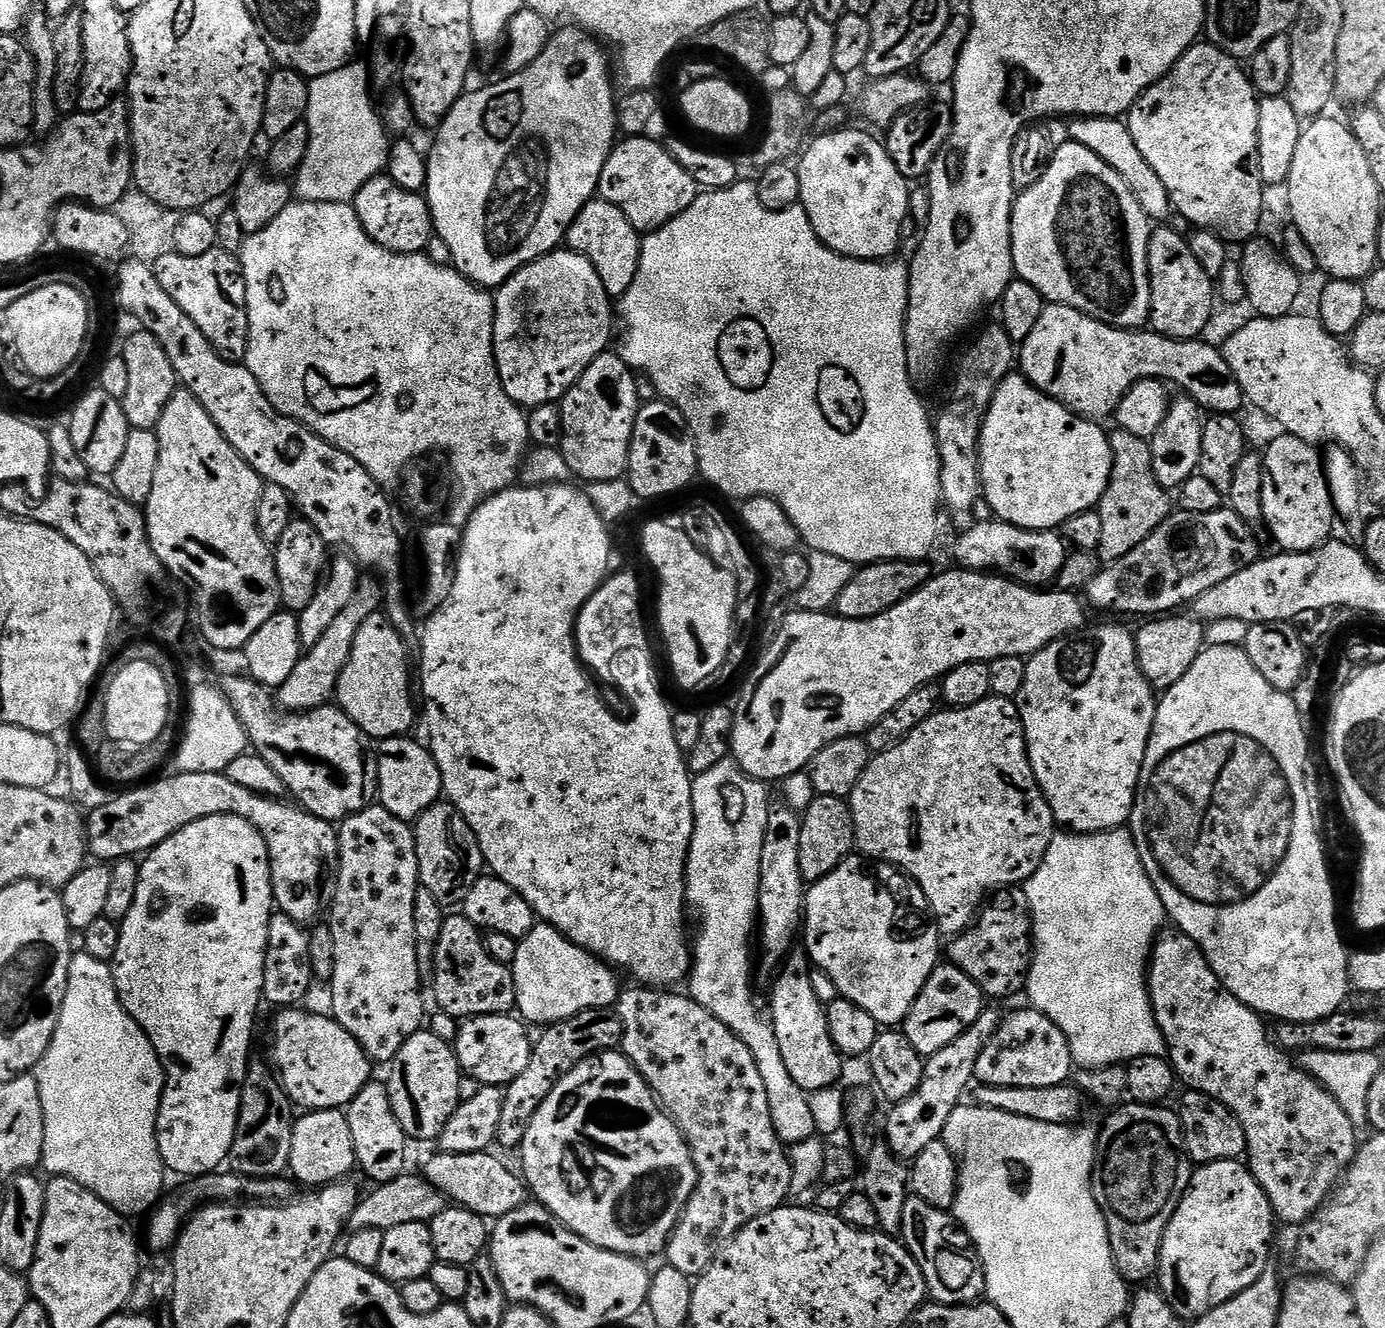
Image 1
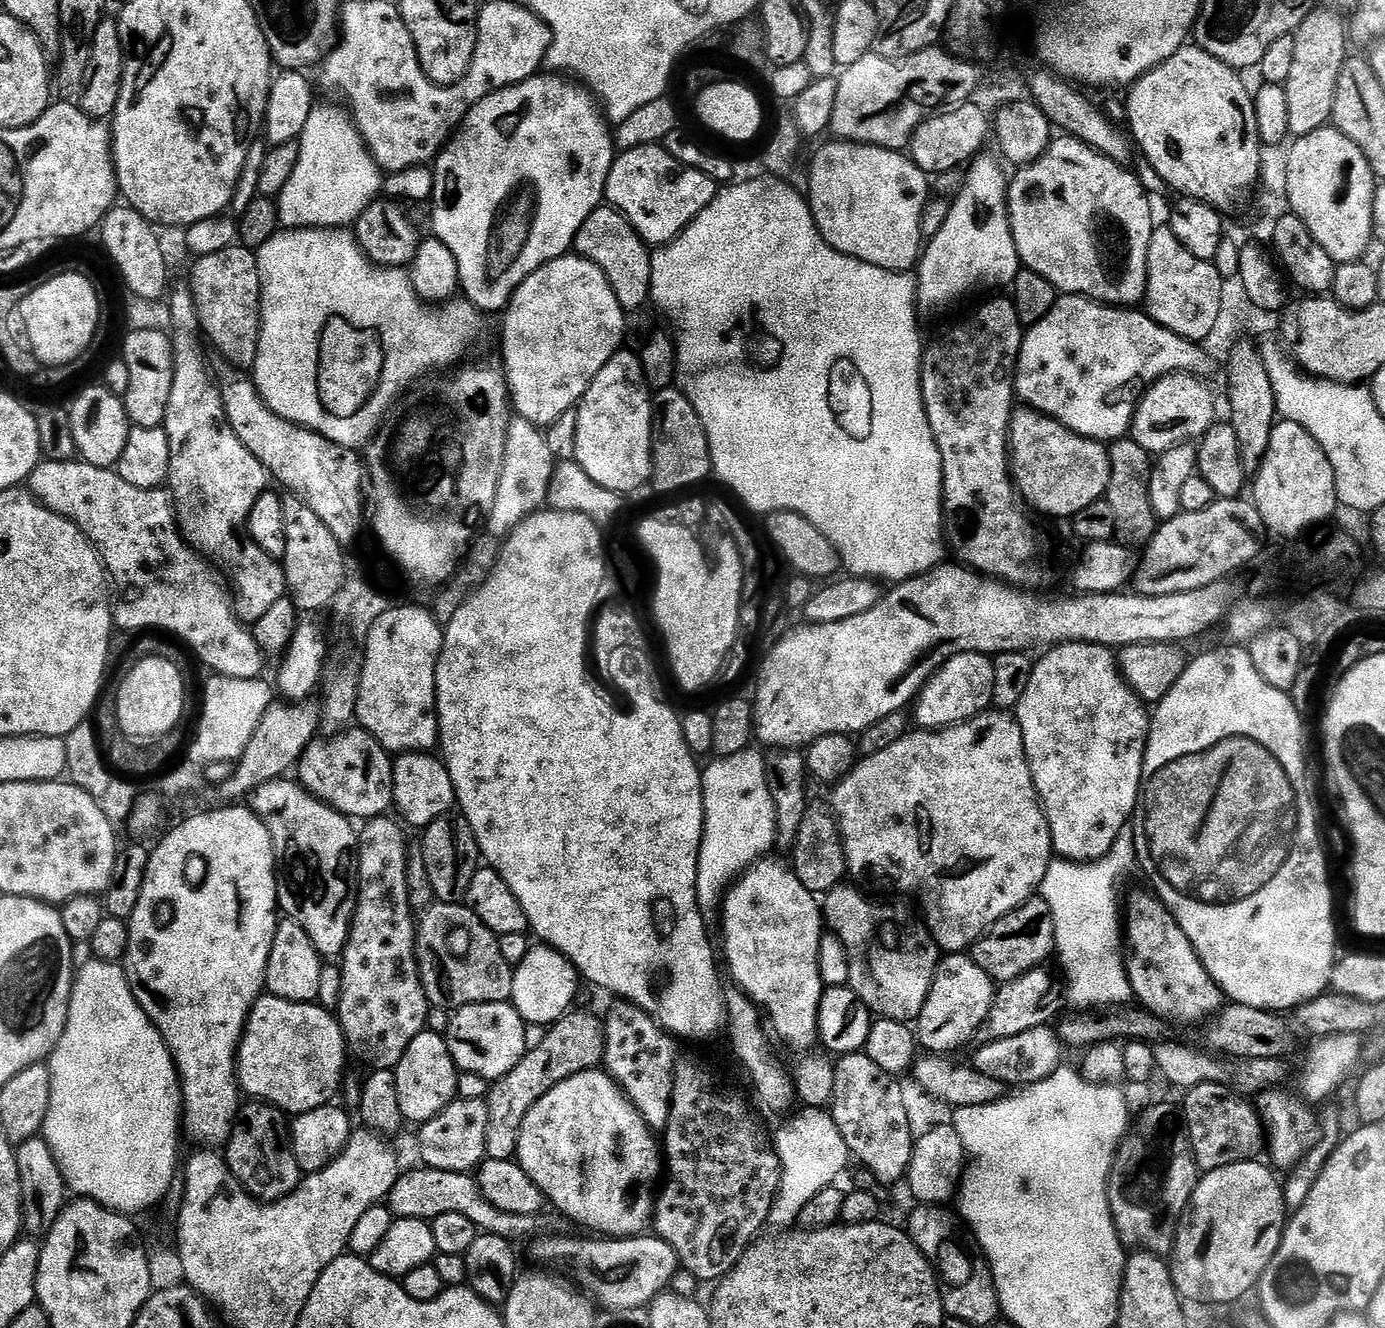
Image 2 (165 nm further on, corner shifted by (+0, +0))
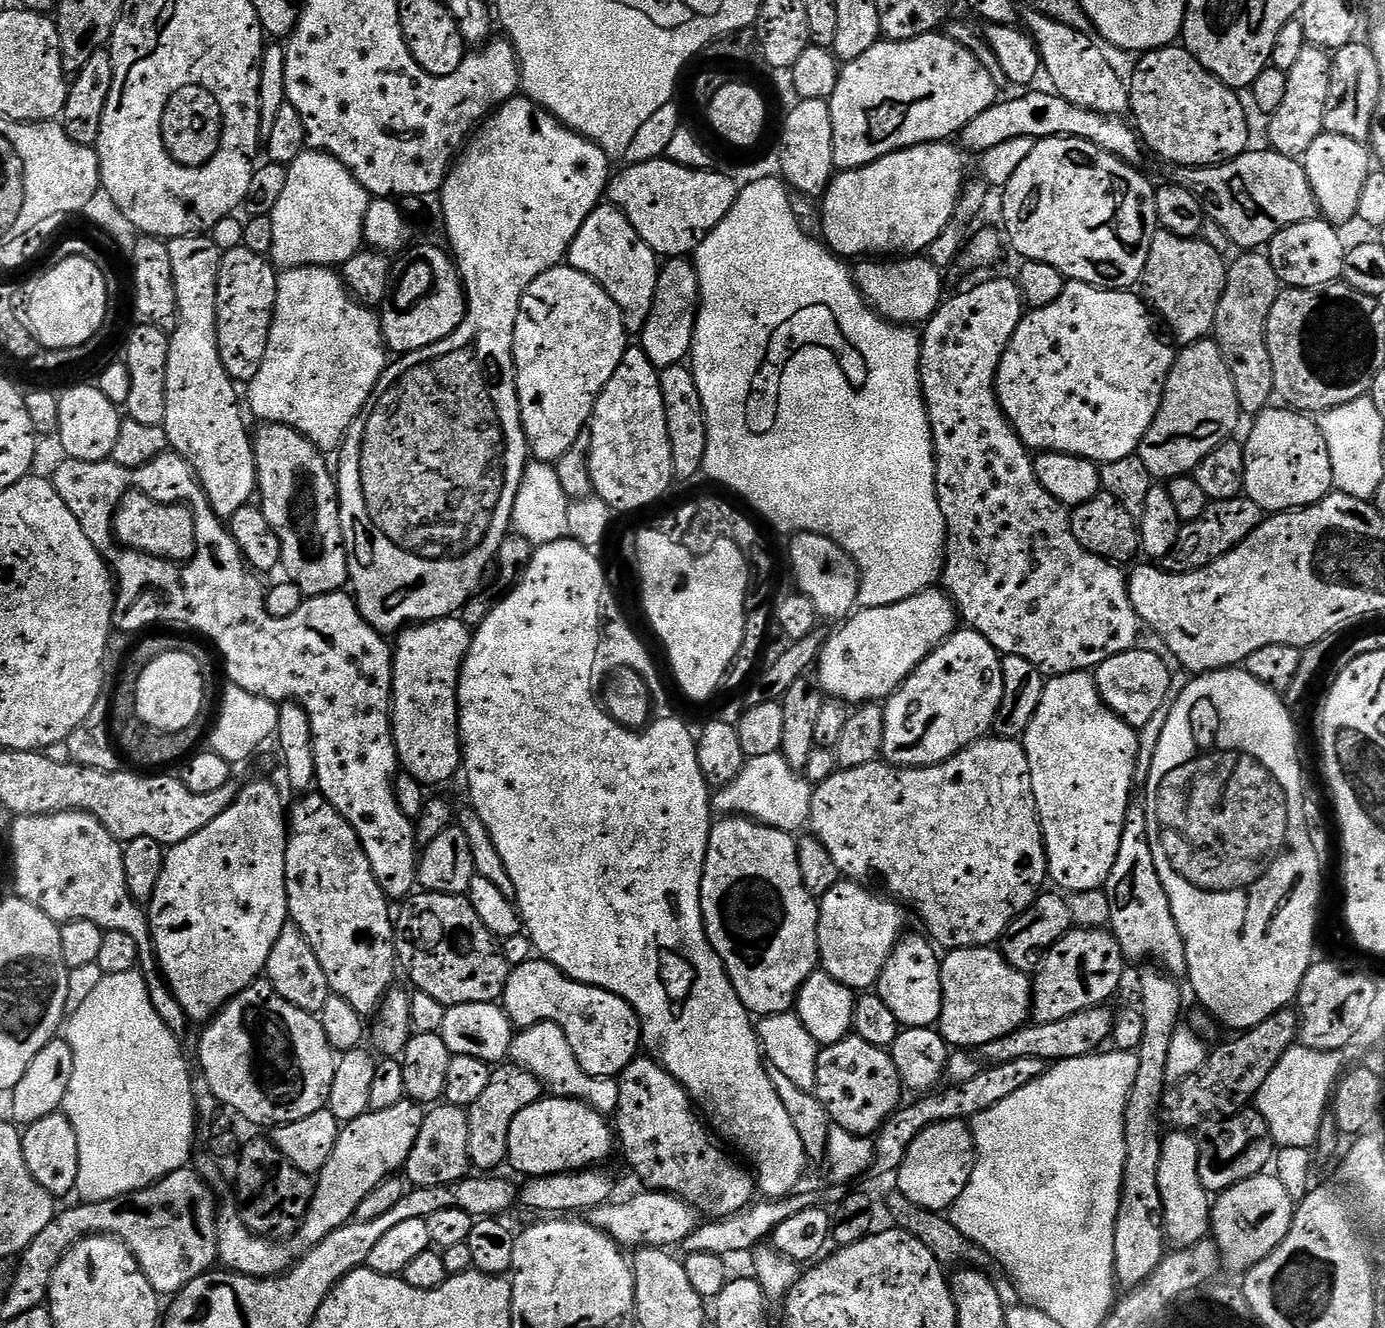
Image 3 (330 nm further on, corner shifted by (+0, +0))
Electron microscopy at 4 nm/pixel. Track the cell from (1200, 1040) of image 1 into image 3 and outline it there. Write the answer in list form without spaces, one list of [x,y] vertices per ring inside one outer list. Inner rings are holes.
[[[1129,803],[1122,842],[1118,842],[1118,858],[1114,862],[1114,870],[1110,870],[1106,891],[1110,902],[1108,924],[1118,946],[1122,946],[1125,961],[1153,956],[1163,971],[1176,978],[1183,977],[1188,970],[1186,946],[1182,942],[1182,934],[1178,934],[1178,922],[1174,922],[1170,898],[1166,898],[1162,878],[1158,878],[1158,870],[1154,866],[1143,803]]]

